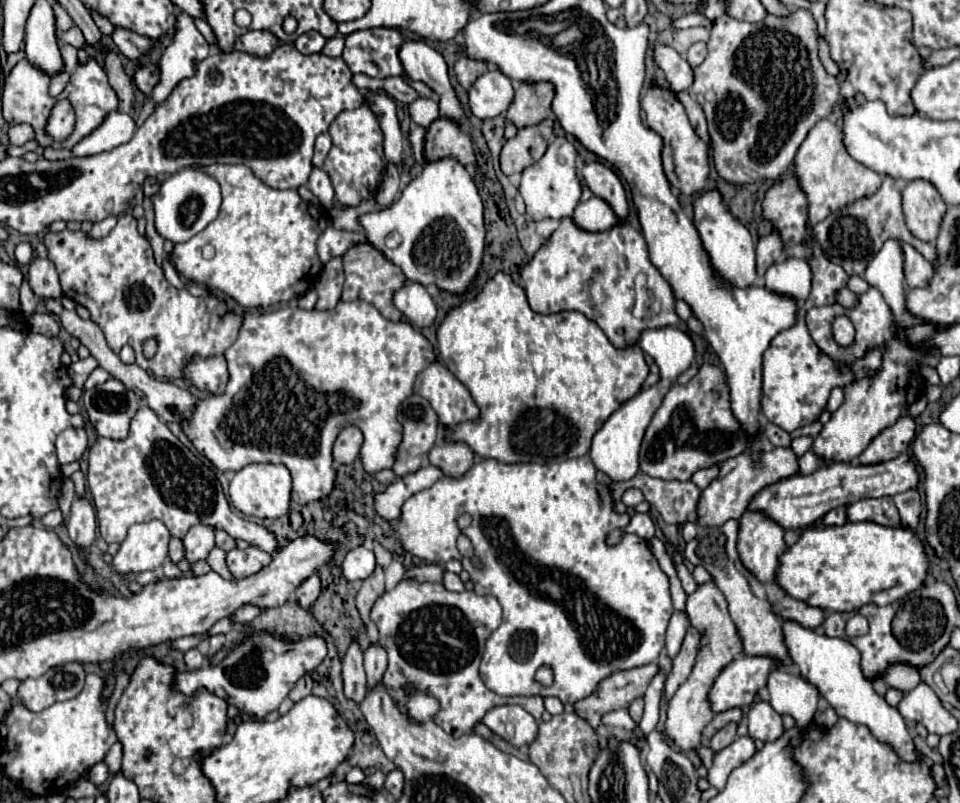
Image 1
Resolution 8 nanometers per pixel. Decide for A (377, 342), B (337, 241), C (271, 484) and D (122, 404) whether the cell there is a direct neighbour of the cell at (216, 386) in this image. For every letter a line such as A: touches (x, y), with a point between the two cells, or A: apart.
A: touches (228, 377)
B: apart
C: apart
D: apart

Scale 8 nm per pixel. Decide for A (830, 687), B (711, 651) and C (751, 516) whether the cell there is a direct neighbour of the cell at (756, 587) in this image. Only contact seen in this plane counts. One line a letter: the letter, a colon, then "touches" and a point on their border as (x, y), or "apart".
A: touches (785, 643)
B: touches (730, 615)
C: touches (741, 561)

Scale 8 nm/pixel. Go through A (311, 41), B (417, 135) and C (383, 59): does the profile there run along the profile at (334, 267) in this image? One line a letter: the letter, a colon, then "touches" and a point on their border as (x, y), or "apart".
A: apart
B: apart
C: apart

